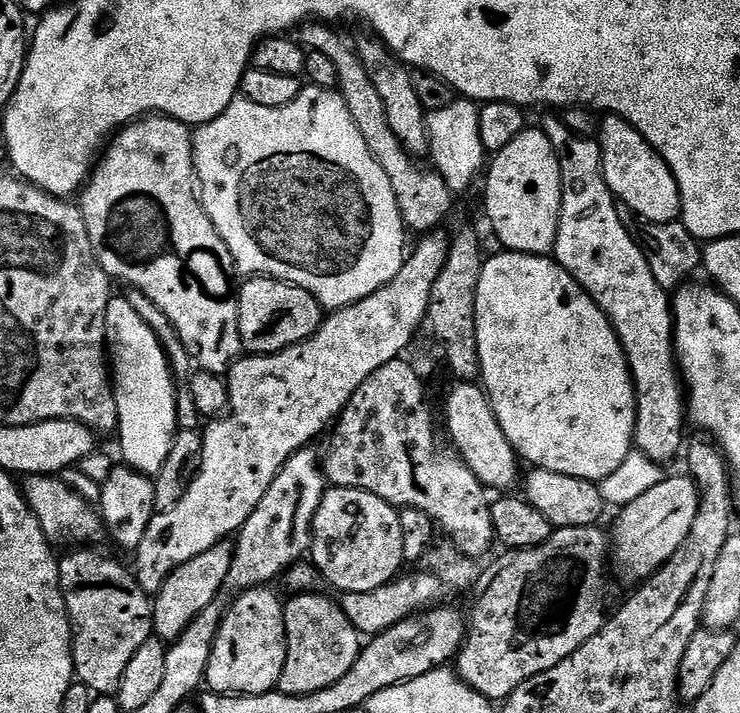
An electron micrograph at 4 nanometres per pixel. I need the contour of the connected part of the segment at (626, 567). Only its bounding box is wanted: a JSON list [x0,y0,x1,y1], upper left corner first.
[610,474,700,582]

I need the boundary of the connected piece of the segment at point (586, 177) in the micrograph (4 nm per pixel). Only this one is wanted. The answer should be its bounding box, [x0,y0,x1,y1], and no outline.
[542,114,686,466]

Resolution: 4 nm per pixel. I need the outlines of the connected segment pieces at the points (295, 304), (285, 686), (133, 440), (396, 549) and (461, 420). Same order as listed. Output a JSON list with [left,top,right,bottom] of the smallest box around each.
[[238,276,326,356],[278,590,361,696],[106,298,177,478],[310,487,405,594],[444,382,521,494]]

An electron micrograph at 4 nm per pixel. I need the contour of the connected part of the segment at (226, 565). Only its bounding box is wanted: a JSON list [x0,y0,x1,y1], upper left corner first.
[152,542,233,642]

